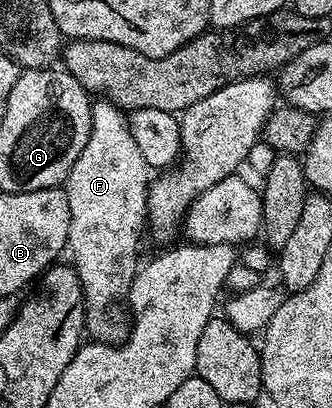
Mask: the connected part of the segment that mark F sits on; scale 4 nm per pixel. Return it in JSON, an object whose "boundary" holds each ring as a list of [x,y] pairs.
{"boundary":[[[97,99],[92,106],[90,138],[86,138],[86,146],[82,146],[82,154],[78,154],[78,162],[74,162],[67,180],[62,185],[70,202],[67,249],[68,254],[72,256],[70,262],[78,274],[83,290],[85,333],[93,343],[118,346],[124,344],[131,336],[127,325],[111,326],[105,308],[112,300],[127,297],[130,286],[133,285],[133,280],[139,272],[138,246],[142,234],[144,235],[148,218],[149,183],[148,163],[146,158],[142,158],[142,150],[138,150],[138,145],[130,134],[125,113],[109,100]]]}

